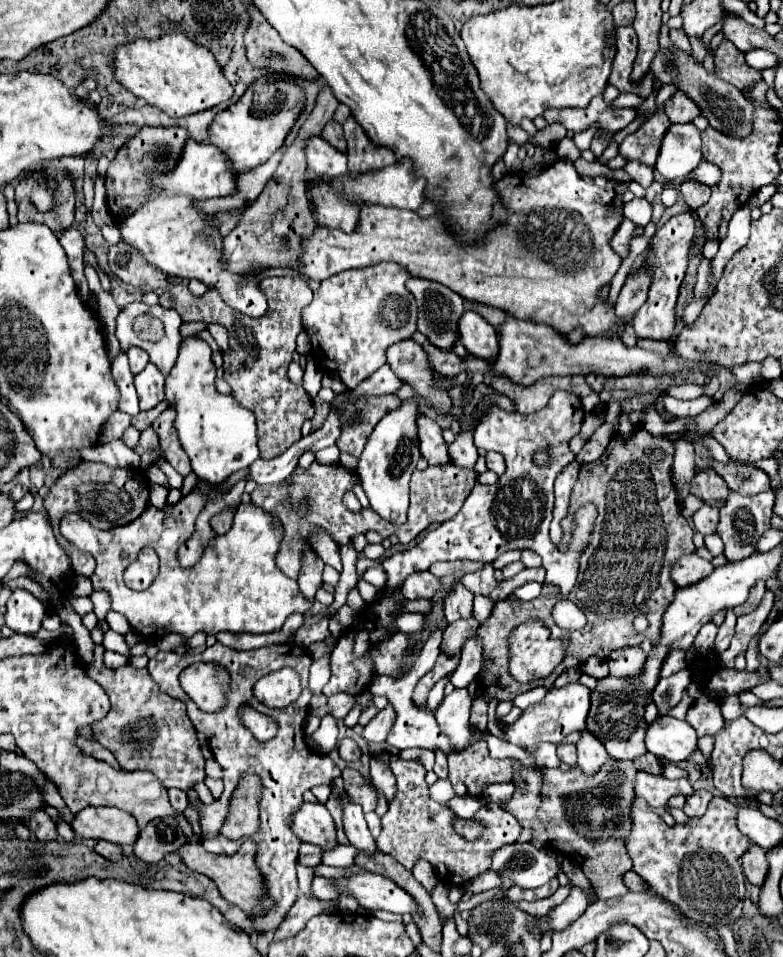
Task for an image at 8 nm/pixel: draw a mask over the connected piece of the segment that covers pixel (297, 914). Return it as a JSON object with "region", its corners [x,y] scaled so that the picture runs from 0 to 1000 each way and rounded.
{"region":[[[381,936],[381,940],[375,943],[375,947],[370,949],[370,953],[365,957],[365,966],[350,974],[350,982],[363,982],[363,980],[368,980],[368,976],[378,978],[383,974],[383,970],[398,957],[404,957],[409,953],[424,953],[424,951],[427,951],[424,943],[409,943],[409,940],[398,940],[391,936]]]}

